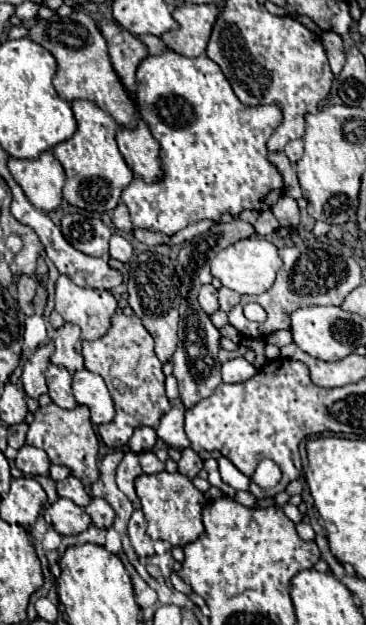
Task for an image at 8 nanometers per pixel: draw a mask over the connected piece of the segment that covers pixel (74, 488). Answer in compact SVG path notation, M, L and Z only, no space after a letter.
M68 477L64 481L58 481L56 483L56 489L58 489L58 495L60 497L68 497L70 501L74 501L78 507L86 507L92 497L90 497L90 491L82 485L82 481L78 477Z

